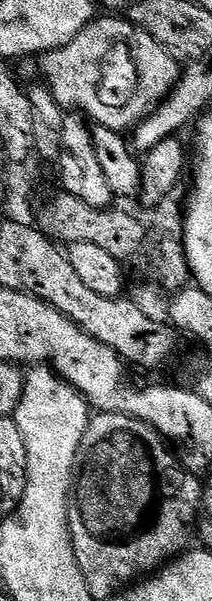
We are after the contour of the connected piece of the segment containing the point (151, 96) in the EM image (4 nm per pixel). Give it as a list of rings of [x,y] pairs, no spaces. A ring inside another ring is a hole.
[[[126,17],[95,18],[68,45],[41,56],[42,71],[46,74],[45,86],[53,91],[56,101],[64,109],[77,109],[91,124],[113,131],[129,132],[138,126],[151,110],[158,106],[178,82],[180,65],[160,44],[152,41]]]

